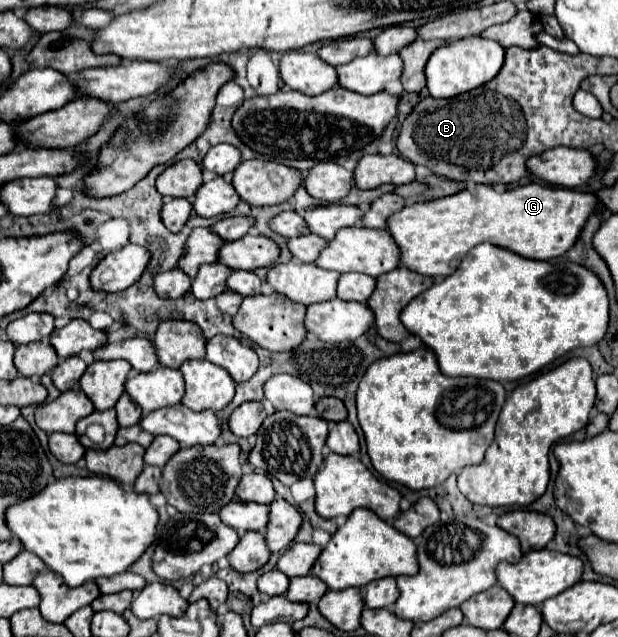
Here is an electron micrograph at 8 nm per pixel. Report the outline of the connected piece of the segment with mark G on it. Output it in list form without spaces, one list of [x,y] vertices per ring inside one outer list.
[[[525,184],[517,186],[505,192],[497,192],[491,186],[477,186],[475,192],[457,192],[453,196],[445,196],[443,200],[431,200],[427,204],[413,204],[405,206],[401,212],[389,216],[387,220],[387,232],[391,234],[393,242],[399,248],[399,262],[411,272],[417,272],[421,276],[449,276],[459,268],[461,258],[465,252],[469,252],[473,246],[489,242],[499,248],[505,248],[509,252],[515,252],[523,258],[531,260],[549,260],[565,254],[571,244],[575,244],[587,216],[597,208],[597,196],[569,190],[569,188],[553,188],[553,186],[541,186],[541,184]]]

